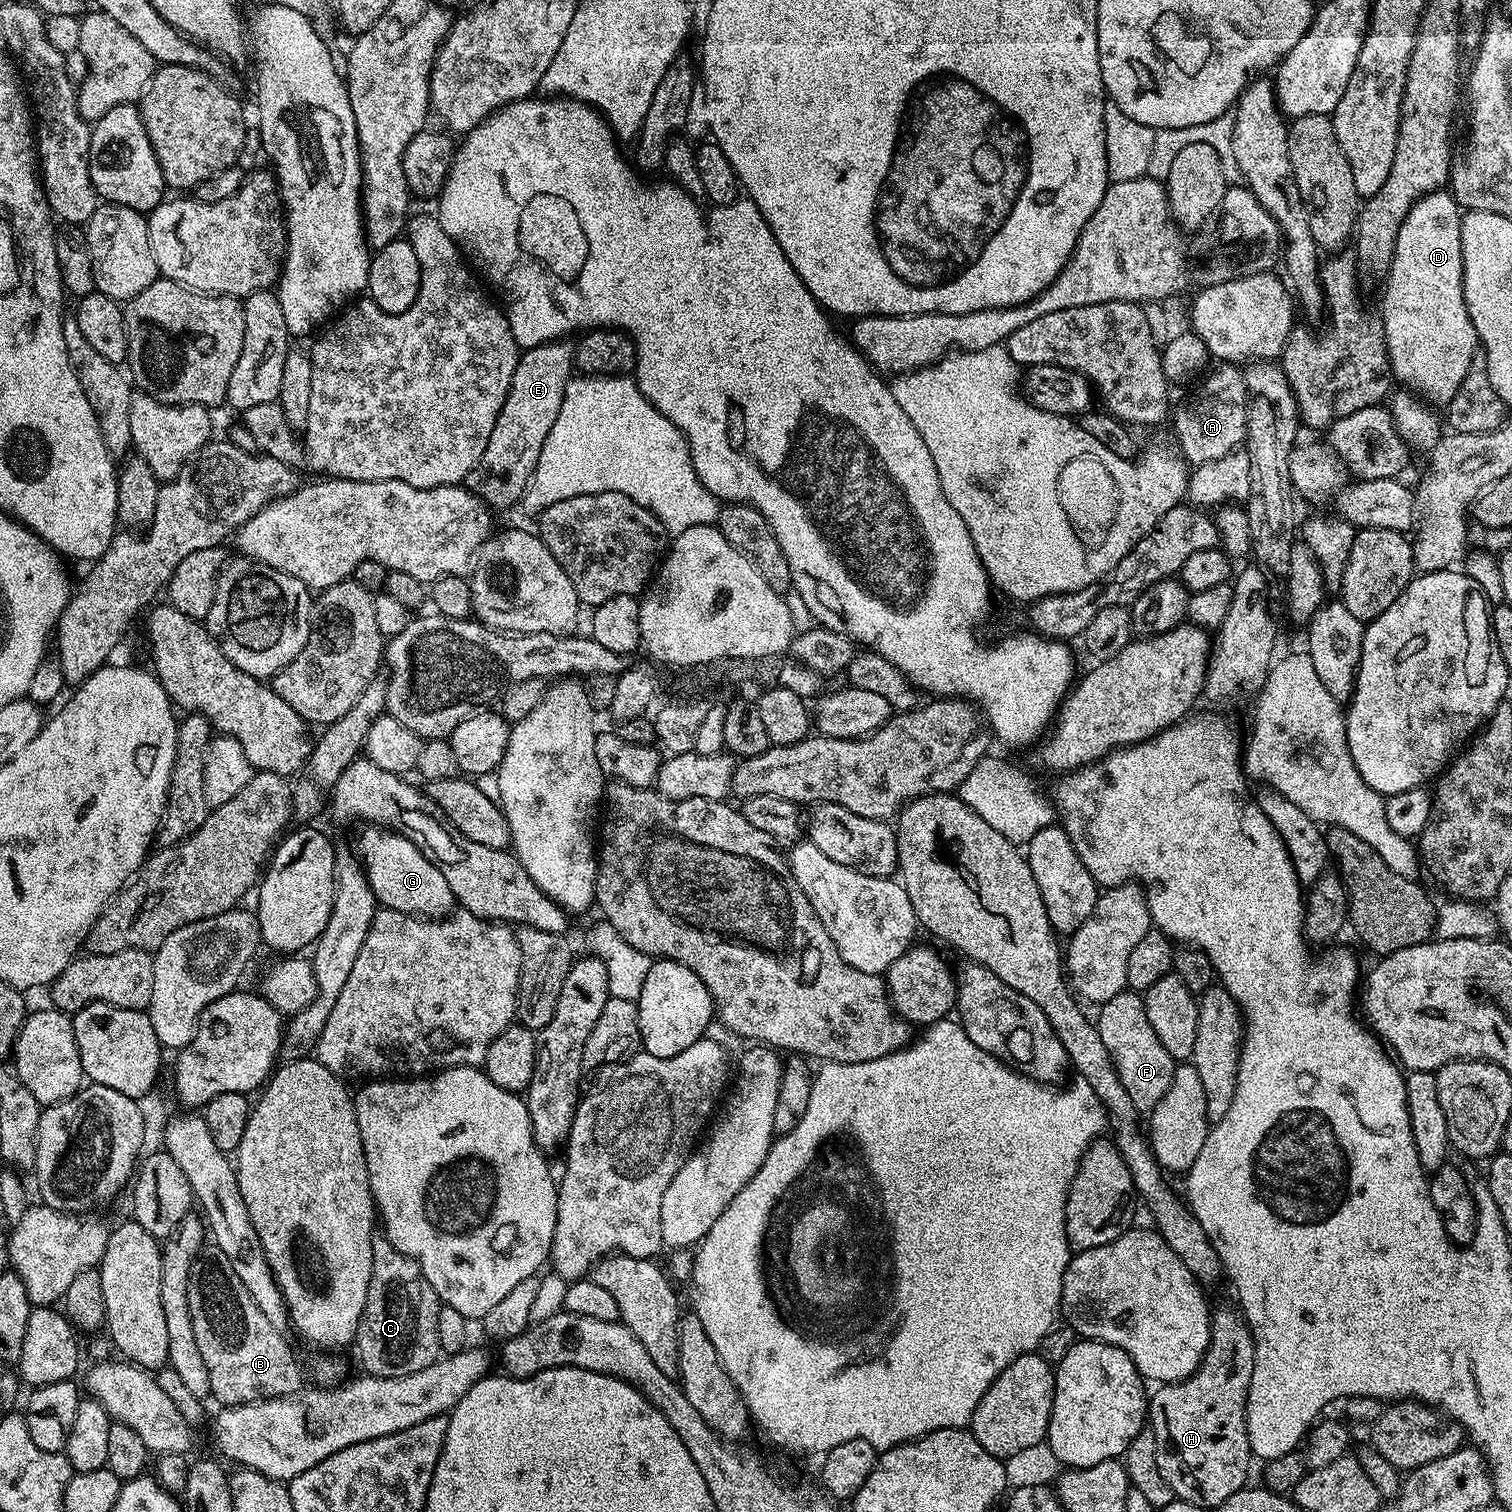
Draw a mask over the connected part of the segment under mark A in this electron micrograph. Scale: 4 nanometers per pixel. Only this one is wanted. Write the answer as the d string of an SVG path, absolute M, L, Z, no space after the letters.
M1227 362L1216 367L1220 368L1212 368L1177 408L1175 405L1170 420L1170 424L1176 427L1179 455L1192 466L1214 462L1214 458L1237 451L1248 435L1248 387L1244 372L1237 365Z

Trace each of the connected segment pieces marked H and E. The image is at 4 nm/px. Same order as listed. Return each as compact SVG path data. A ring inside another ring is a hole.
M1235 1307L1232 1308L1212 1312L1210 1342L1198 1371L1176 1384L1159 1385L1148 1401L1146 1420L1154 1430L1154 1442L1158 1442L1158 1470L1162 1470L1162 1478L1170 1482L1177 1498L1206 1510L1226 1502L1230 1494L1245 1487L1249 1483L1248 1467L1254 1464L1246 1426L1248 1391L1250 1378L1254 1374L1254 1342L1243 1315Z
M568 338L533 348L525 347L521 351L514 378L510 378L506 402L502 402L502 410L494 422L490 442L486 450L482 450L482 458L474 470L470 470L466 481L468 491L479 496L489 509L512 508L515 504L517 507L523 501L524 491L528 489L536 469L538 454L542 454L546 434L550 434L558 410L562 410L566 386L574 376L575 359L576 349Z

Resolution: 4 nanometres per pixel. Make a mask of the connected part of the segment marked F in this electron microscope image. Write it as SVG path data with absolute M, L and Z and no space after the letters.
M1125 990L1101 1003L1098 1010L1100 1017L1094 1020L1096 1029L1122 1086L1126 1086L1126 1094L1130 1094L1130 1102L1134 1102L1138 1110L1151 1110L1158 1106L1158 1102L1162 1102L1162 1094L1170 1090L1170 1078L1174 1078L1177 1061L1166 1054L1166 1046L1158 1042L1158 1034L1154 1034L1154 1026L1150 1026L1150 1018L1146 1018L1143 995Z

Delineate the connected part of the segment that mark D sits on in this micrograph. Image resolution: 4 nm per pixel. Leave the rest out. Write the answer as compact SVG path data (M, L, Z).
M1437 190L1429 196L1423 196L1416 205L1406 214L1406 222L1402 222L1402 230L1398 230L1398 242L1394 246L1394 258L1392 265L1388 267L1384 284L1384 301L1378 308L1379 315L1384 322L1385 344L1388 347L1389 366L1391 368L1391 379L1397 385L1411 390L1417 396L1428 401L1433 406L1447 406L1458 394L1458 386L1462 386L1462 378L1466 378L1466 370L1470 370L1472 360L1478 354L1478 341L1474 322L1470 322L1470 314L1466 310L1466 298L1464 297L1464 279L1462 278L1462 230L1460 229L1460 217L1462 209L1452 197L1451 191Z

